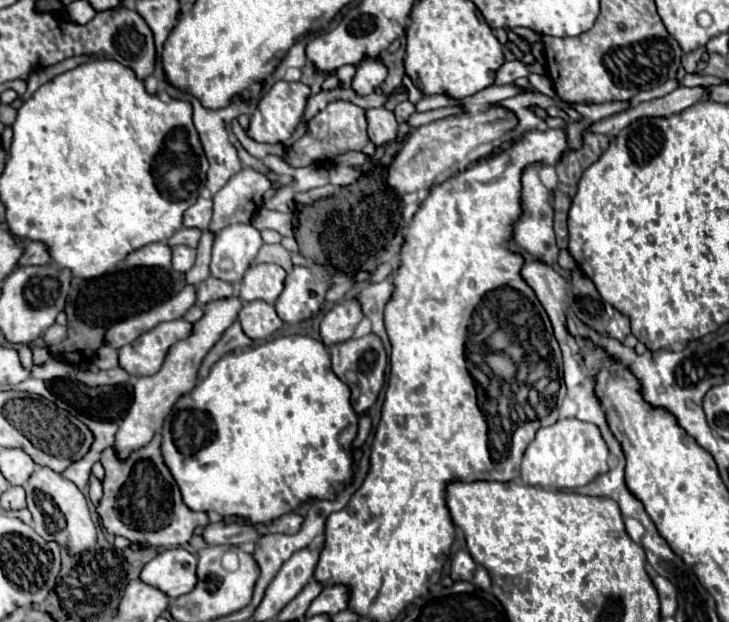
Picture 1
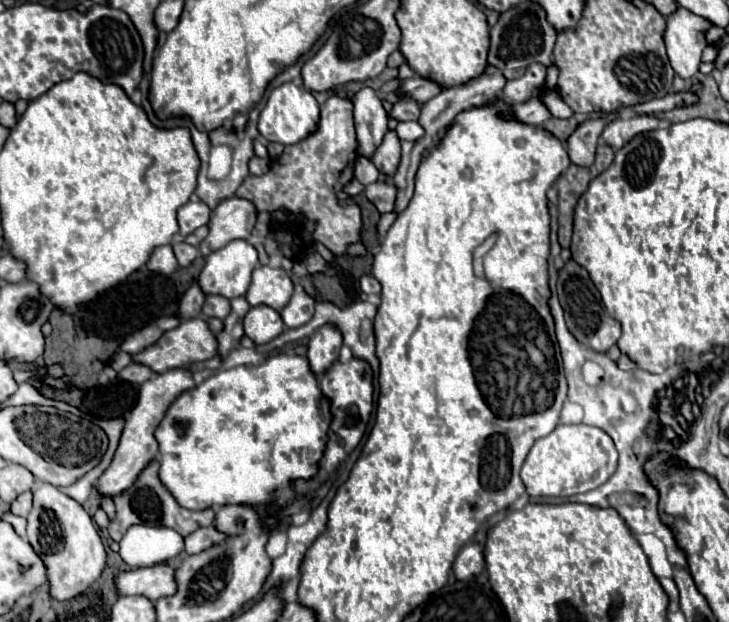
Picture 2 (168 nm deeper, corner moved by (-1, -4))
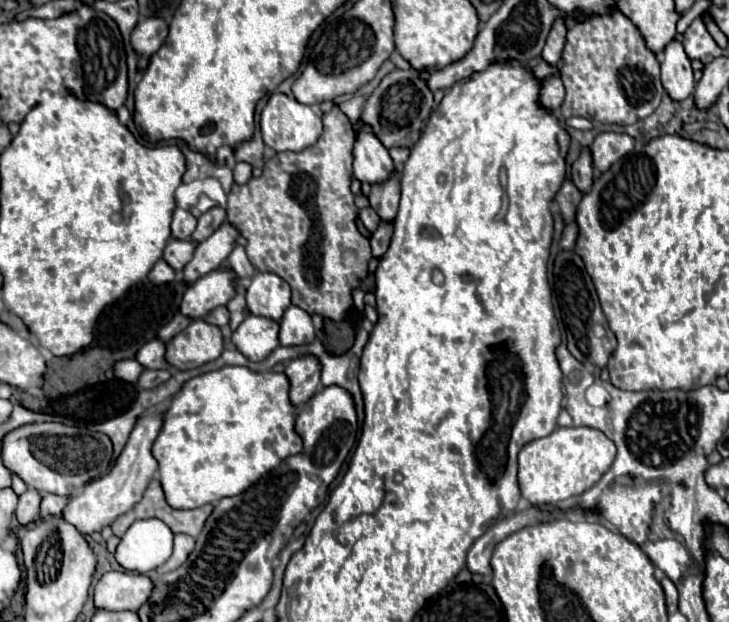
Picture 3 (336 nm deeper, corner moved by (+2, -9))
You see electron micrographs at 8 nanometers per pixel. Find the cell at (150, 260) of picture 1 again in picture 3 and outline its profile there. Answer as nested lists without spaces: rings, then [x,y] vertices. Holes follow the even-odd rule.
[[[158,260],[158,262],[152,266],[148,278],[150,278],[150,282],[166,284],[166,282],[172,282],[172,280],[174,280],[174,270],[172,270],[164,260]]]

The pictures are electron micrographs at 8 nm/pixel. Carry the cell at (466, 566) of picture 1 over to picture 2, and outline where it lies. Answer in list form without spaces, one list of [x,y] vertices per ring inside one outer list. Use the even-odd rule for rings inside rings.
[[[469,543],[465,545],[455,563],[453,563],[453,573],[461,581],[469,581],[475,575],[479,575],[485,569],[485,559],[483,559],[483,545],[479,543]]]

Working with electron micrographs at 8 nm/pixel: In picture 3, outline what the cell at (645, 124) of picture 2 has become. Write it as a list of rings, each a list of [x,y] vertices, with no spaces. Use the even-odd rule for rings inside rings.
[[[618,132],[598,134],[590,146],[594,168],[598,168],[600,172],[608,170],[616,160],[620,160],[632,148],[634,148],[634,138],[628,134],[618,134]]]

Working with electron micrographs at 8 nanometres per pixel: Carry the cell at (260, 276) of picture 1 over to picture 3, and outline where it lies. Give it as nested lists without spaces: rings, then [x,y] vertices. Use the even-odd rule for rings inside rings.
[[[256,272],[246,290],[246,302],[250,314],[260,314],[272,320],[280,320],[290,306],[290,286],[276,274]]]

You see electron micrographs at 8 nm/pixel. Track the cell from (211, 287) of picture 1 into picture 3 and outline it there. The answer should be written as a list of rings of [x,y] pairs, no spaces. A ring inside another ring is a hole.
[[[226,306],[214,308],[212,312],[208,312],[208,314],[204,316],[204,320],[206,320],[208,324],[214,324],[214,326],[226,326],[226,324],[228,324],[228,310],[226,310]]]

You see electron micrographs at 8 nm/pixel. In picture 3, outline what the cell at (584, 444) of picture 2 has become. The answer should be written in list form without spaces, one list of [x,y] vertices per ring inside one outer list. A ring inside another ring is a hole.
[[[556,428],[550,436],[526,444],[518,456],[518,484],[522,496],[534,504],[558,504],[590,490],[612,466],[616,446],[594,428]]]

